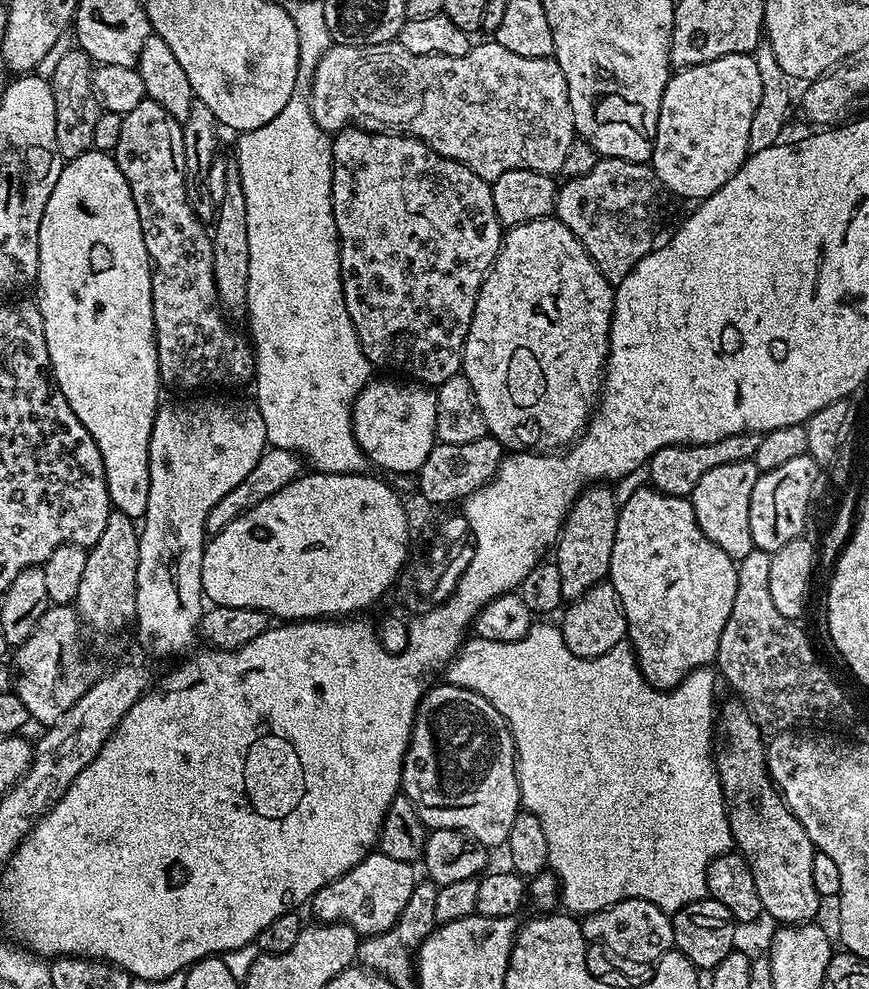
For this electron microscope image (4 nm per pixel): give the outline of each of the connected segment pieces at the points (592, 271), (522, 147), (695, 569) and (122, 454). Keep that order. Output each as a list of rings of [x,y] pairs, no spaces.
[[[555,218],[531,220],[525,224],[516,224],[503,233],[500,241],[500,253],[492,263],[492,269],[485,276],[480,292],[476,296],[474,314],[470,322],[468,337],[464,343],[462,357],[462,375],[470,382],[474,398],[480,407],[482,418],[489,433],[508,450],[560,450],[571,445],[584,431],[598,400],[602,387],[602,377],[606,371],[608,358],[608,331],[612,325],[613,285],[608,283],[586,254],[582,242],[564,223]]]
[[[489,42],[489,44],[473,43],[468,52],[461,56],[415,56],[407,52],[405,48],[393,46],[392,44],[375,44],[369,48],[333,44],[331,48],[324,51],[318,66],[314,70],[308,105],[312,107],[314,122],[318,122],[318,126],[323,132],[335,134],[343,128],[355,126],[363,128],[366,132],[390,132],[414,136],[424,144],[429,144],[439,156],[445,156],[466,165],[471,172],[478,174],[482,179],[489,182],[496,180],[502,174],[506,174],[506,170],[534,170],[535,172],[547,172],[549,174],[559,173],[566,160],[566,154],[570,151],[572,142],[577,139],[574,118],[570,110],[566,78],[562,74],[556,59],[552,56],[522,58],[522,54],[510,54],[510,50],[506,50],[506,46],[495,42]]]
[[[645,486],[638,489],[628,502],[619,505],[618,526],[614,534],[614,554],[610,558],[608,576],[614,586],[614,590],[618,594],[618,598],[622,602],[622,610],[626,614],[626,622],[628,623],[627,639],[632,645],[632,651],[636,653],[636,664],[640,668],[640,672],[648,680],[648,683],[655,688],[665,690],[676,688],[695,668],[707,668],[715,661],[718,654],[720,635],[726,626],[726,618],[730,618],[730,610],[734,606],[734,594],[738,586],[736,566],[737,561],[730,559],[726,554],[726,550],[714,546],[714,542],[710,542],[710,538],[706,538],[706,534],[702,534],[702,530],[698,526],[698,518],[692,509],[691,499],[683,496],[662,494],[651,486]]]
[[[91,151],[65,163],[62,174],[58,174],[58,182],[54,182],[54,190],[50,194],[50,202],[46,202],[46,210],[42,210],[42,226],[38,230],[38,274],[34,281],[36,288],[35,303],[40,306],[42,326],[46,330],[46,350],[52,363],[52,378],[60,387],[70,410],[86,426],[90,438],[98,446],[102,454],[102,462],[106,470],[106,486],[112,499],[113,509],[133,518],[143,517],[148,501],[148,447],[150,434],[154,426],[156,410],[162,403],[162,385],[158,370],[158,350],[156,349],[156,331],[154,330],[154,306],[152,305],[152,259],[148,256],[146,242],[142,238],[142,222],[138,222],[138,206],[134,206],[134,198],[122,170],[109,153]]]

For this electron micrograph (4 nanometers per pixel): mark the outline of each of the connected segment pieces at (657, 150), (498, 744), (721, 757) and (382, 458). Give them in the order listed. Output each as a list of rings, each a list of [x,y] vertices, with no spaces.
[[[729,50],[725,56],[712,56],[702,65],[669,75],[650,163],[671,195],[673,192],[699,202],[734,178],[750,155],[750,122],[760,98],[762,83],[757,63],[744,50]]]
[[[441,682],[437,688],[435,686],[429,687],[425,691],[423,698],[421,698],[420,705],[416,707],[416,720],[412,724],[412,737],[404,755],[400,787],[403,795],[410,798],[414,810],[425,828],[429,830],[434,828],[453,828],[459,832],[465,832],[466,835],[473,836],[479,844],[483,844],[489,850],[495,850],[499,844],[500,847],[507,845],[510,826],[514,826],[514,818],[522,811],[522,805],[520,803],[518,774],[516,773],[516,743],[512,737],[512,732],[508,729],[506,718],[502,718],[502,714],[498,714],[498,710],[494,710],[494,706],[490,706],[490,702],[486,702],[486,698],[482,698],[482,694],[478,694],[474,690],[459,688],[447,682]]]
[[[739,699],[721,707],[718,712],[718,747],[714,752],[716,772],[720,775],[720,785],[724,791],[724,802],[728,810],[728,825],[732,831],[732,843],[735,851],[739,852],[750,866],[754,874],[754,886],[758,886],[758,898],[762,902],[764,912],[785,924],[807,924],[817,919],[822,898],[818,890],[814,890],[814,854],[810,834],[798,822],[796,815],[788,809],[783,795],[772,775],[768,773],[768,749],[765,737],[762,735],[754,718]]]
[[[396,378],[388,379],[392,380],[373,379],[358,394],[355,404],[352,405],[352,429],[354,430],[354,438],[358,442],[358,446],[368,455],[369,461],[371,461],[375,467],[377,464],[378,467],[385,468],[388,472],[412,472],[412,474],[416,474],[419,473],[422,462],[426,462],[426,458],[430,454],[432,447],[438,443],[436,438],[436,393],[431,387],[419,382],[401,382]]]

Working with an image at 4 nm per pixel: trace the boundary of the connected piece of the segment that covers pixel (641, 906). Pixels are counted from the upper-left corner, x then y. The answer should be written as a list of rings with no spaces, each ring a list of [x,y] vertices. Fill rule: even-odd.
[[[630,898],[610,906],[606,910],[591,912],[583,917],[582,927],[585,941],[601,944],[616,956],[632,964],[655,965],[666,953],[673,951],[674,930],[669,913],[663,912],[654,902]]]

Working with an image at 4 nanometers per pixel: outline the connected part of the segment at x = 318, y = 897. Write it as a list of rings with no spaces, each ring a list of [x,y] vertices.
[[[378,850],[364,856],[358,866],[346,870],[334,882],[322,886],[312,895],[310,909],[321,924],[345,924],[356,931],[356,935],[377,936],[390,926],[398,923],[398,914],[402,914],[410,894],[414,894],[418,883],[415,867],[406,862],[398,862],[398,858],[386,858]]]

